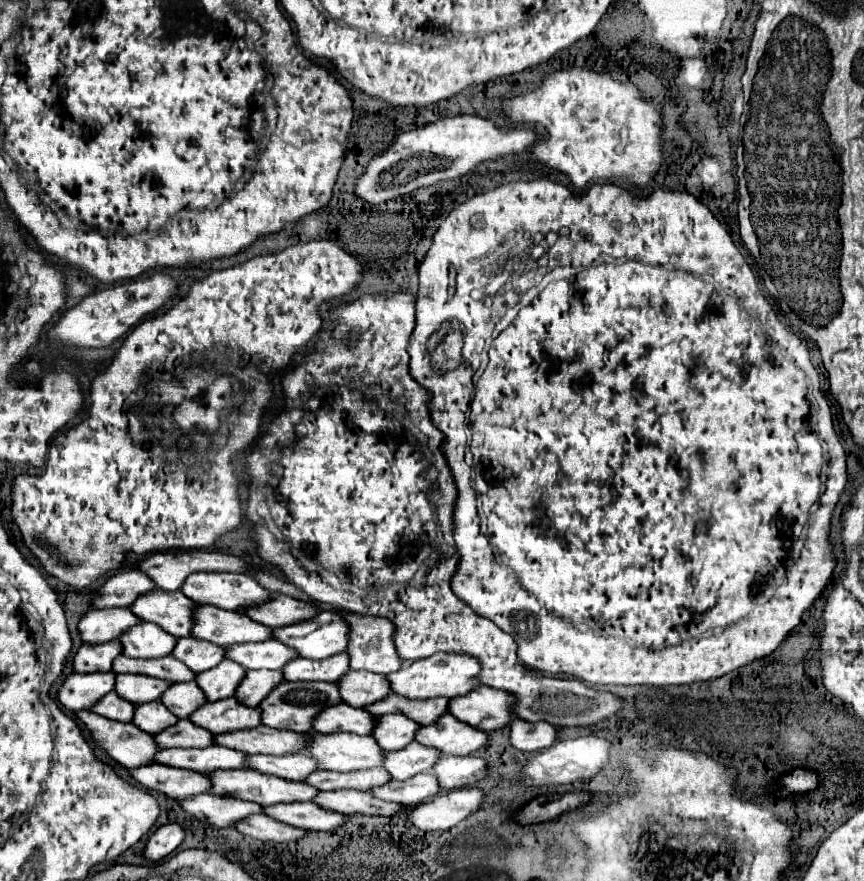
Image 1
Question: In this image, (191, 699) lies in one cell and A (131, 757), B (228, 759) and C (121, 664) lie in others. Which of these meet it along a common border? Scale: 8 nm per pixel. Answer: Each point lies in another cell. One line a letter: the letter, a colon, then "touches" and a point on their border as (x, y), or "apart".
A: apart
B: apart
C: touches (183, 681)

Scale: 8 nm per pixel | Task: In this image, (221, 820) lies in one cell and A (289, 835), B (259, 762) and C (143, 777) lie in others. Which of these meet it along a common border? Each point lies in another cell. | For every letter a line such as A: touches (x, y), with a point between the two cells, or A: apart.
A: touches (248, 816)
B: apart
C: touches (195, 795)

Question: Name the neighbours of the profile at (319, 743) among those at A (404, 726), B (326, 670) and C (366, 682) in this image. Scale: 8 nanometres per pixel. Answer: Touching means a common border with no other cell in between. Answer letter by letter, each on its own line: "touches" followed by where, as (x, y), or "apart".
A: touches (377, 743)
B: apart
C: apart

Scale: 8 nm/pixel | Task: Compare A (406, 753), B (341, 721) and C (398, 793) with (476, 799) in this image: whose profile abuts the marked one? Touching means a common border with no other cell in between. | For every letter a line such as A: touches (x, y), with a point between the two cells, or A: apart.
A: apart
B: apart
C: touches (425, 800)

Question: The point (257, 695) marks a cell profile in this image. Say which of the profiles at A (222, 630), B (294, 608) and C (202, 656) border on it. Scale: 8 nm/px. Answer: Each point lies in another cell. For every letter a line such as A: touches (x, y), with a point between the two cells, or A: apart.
A: apart
B: apart
C: apart

